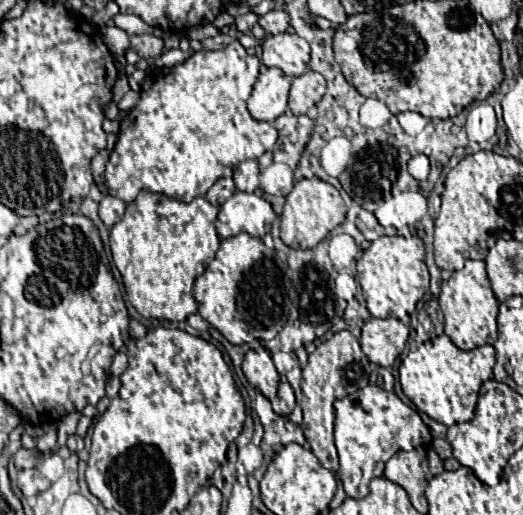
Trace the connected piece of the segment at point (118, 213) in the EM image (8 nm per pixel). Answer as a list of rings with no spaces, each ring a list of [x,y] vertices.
[[[106,194],[106,196],[102,198],[102,202],[100,202],[100,220],[102,220],[108,228],[112,228],[118,220],[122,220],[124,210],[126,210],[126,204],[124,204],[122,200]]]

